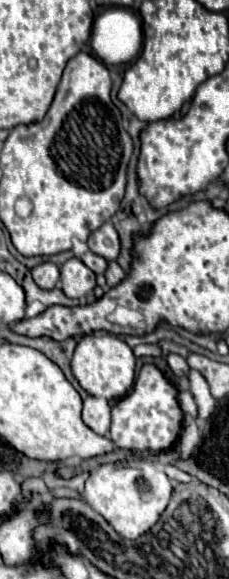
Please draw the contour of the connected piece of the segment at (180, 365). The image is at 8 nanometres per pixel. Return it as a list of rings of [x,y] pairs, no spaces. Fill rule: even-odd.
[[[169,354],[167,356],[167,364],[173,370],[173,374],[177,374],[177,376],[187,376],[189,374],[189,366],[187,366],[185,358],[181,358],[177,354]]]

